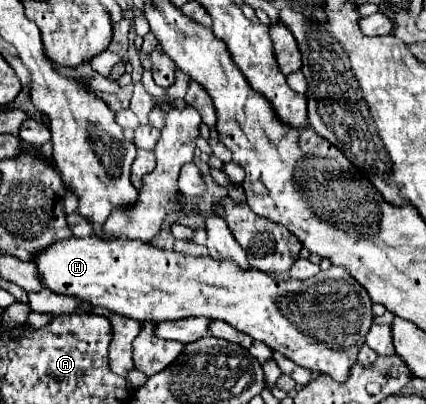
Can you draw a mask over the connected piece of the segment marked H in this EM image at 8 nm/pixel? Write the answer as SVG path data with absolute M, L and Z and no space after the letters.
M95 235L87 239L69 237L65 241L57 241L41 249L41 253L35 253L31 261L39 271L39 281L43 283L43 287L47 287L53 293L75 297L81 303L105 307L111 313L125 315L139 323L145 321L161 323L183 317L221 319L231 327L235 327L237 331L243 331L249 337L263 341L273 351L283 353L297 365L329 375L335 381L347 381L349 371L357 361L357 353L365 343L365 335L373 321L369 295L341 267L331 267L329 271L321 271L305 281L277 279L253 267L241 269L237 263L229 259L181 255L175 251L161 249L153 243L131 241L131 239L101 241Z

